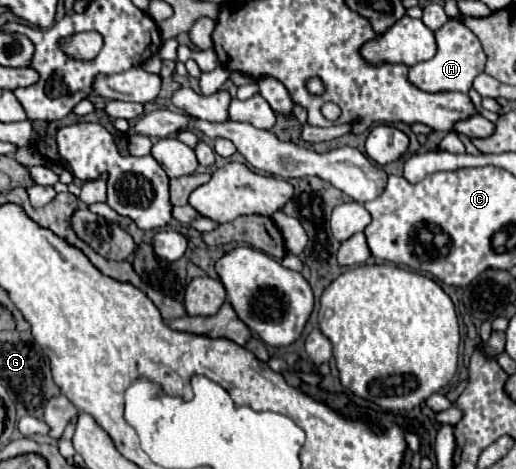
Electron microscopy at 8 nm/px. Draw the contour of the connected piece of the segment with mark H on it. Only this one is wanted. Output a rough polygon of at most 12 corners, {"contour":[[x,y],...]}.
{"contour":[[465,24],[435,32],[437,54],[409,68],[423,92],[469,92],[487,62]]}

